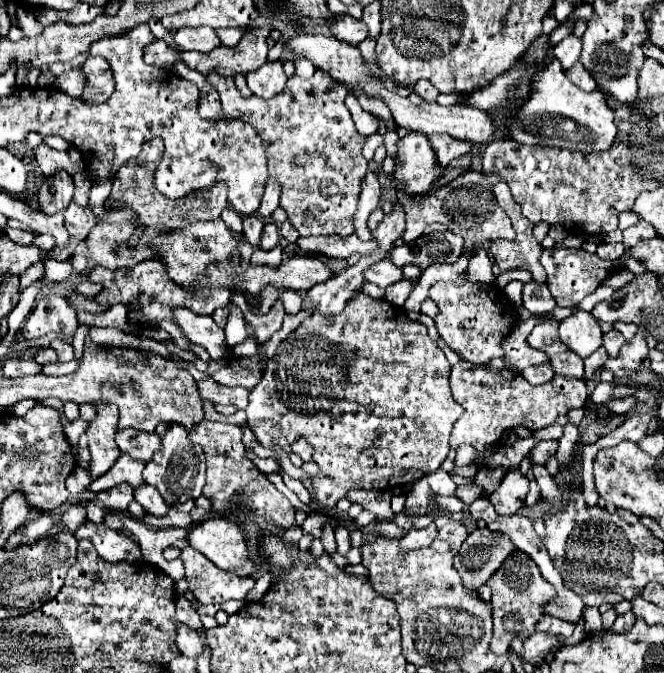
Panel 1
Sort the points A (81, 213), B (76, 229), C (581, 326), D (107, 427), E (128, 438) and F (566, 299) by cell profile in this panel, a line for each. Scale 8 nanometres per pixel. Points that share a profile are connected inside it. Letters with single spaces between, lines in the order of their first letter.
A B
C
D
E
F

